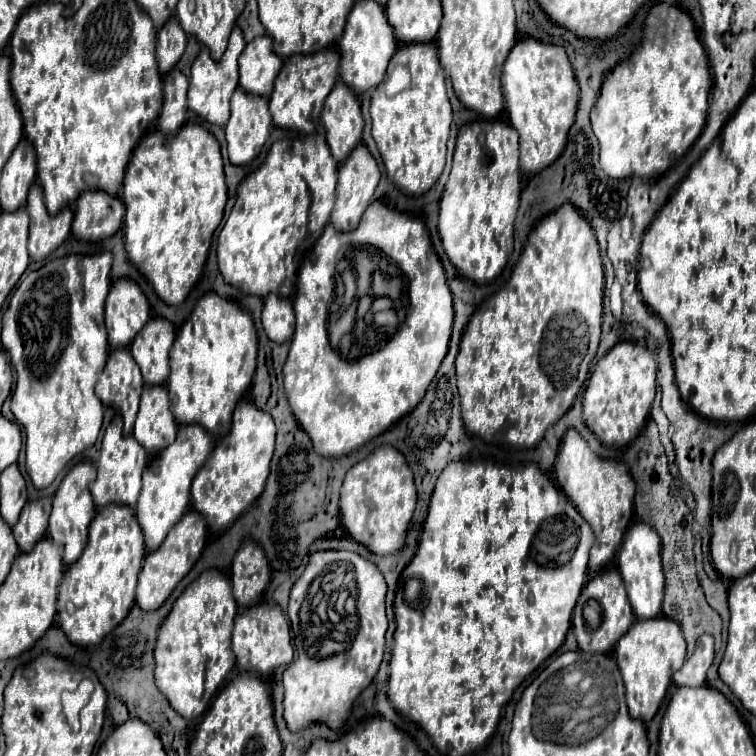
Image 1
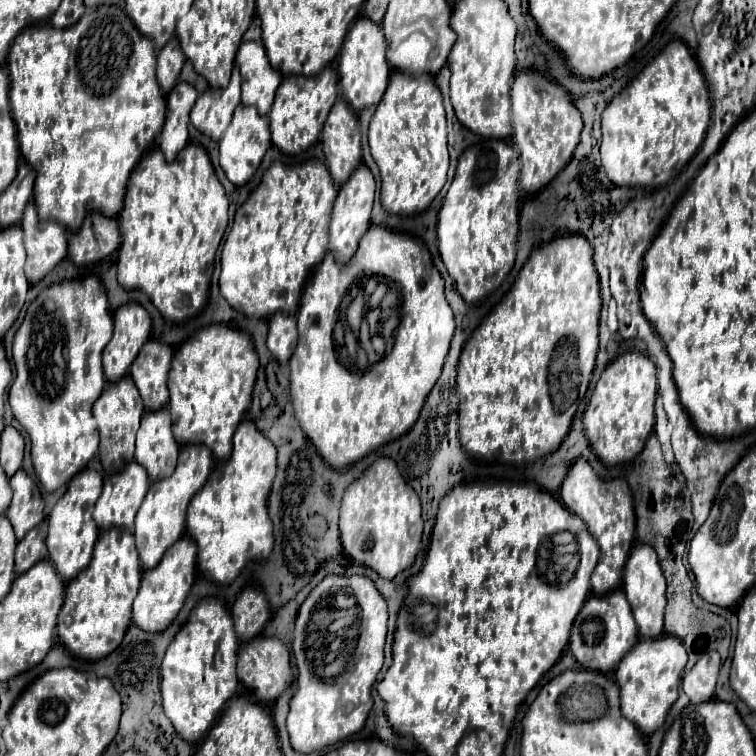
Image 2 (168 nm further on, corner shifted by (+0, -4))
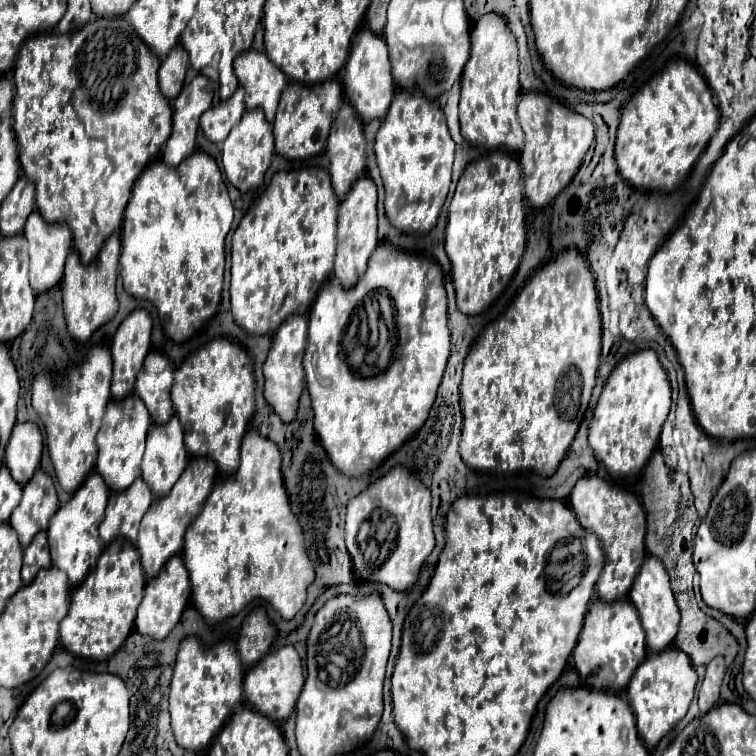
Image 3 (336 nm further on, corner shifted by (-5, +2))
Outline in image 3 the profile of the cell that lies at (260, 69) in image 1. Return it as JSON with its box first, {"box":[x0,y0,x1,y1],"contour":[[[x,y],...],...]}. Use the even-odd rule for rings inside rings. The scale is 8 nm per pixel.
{"box":[234,49,286,123],"contour":[[[254,49],[242,53],[234,63],[234,73],[246,93],[246,109],[262,109],[268,123],[276,115],[276,107],[286,87],[286,75],[264,55]]]}

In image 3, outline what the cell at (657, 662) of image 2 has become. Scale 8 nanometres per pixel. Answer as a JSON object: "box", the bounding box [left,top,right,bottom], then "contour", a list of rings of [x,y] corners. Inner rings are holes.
{"box":[628,649,698,749],"contour":[[[668,649],[662,653],[648,653],[646,661],[636,669],[630,685],[628,685],[628,701],[636,715],[636,729],[638,737],[644,741],[648,749],[654,749],[658,741],[678,725],[688,713],[688,707],[694,699],[698,675],[682,651]]]}

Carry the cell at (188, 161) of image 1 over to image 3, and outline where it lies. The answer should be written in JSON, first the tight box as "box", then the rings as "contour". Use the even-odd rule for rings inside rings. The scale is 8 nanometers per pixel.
{"box":[122,151,234,345],"contour":[[[194,151],[178,167],[168,167],[162,161],[154,161],[134,183],[122,223],[122,283],[132,297],[148,299],[156,305],[164,333],[178,345],[188,341],[216,313],[220,305],[226,265],[224,241],[232,227],[232,217],[234,209],[222,173],[216,161],[204,151]]]}

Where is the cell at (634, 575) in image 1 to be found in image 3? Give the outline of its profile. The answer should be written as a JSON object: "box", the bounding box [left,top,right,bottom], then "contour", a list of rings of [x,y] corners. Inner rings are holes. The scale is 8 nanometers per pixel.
{"box":[630,555,680,651],"contour":[[[650,555],[644,561],[644,565],[632,585],[630,601],[634,603],[634,607],[640,615],[640,621],[642,621],[644,633],[646,633],[648,651],[664,651],[664,649],[672,647],[674,637],[678,633],[678,625],[680,625],[680,611],[678,611],[678,603],[674,599],[674,593],[670,589],[670,577],[668,577],[666,567],[660,559]]]}

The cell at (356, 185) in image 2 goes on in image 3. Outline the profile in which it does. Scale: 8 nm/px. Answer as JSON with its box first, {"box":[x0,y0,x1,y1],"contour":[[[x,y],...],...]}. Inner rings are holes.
{"box":[334,177,378,289],"contour":[[[362,177],[352,185],[352,191],[346,195],[346,199],[338,207],[338,249],[336,249],[336,263],[334,263],[334,277],[340,279],[338,283],[346,289],[354,287],[362,275],[366,273],[368,259],[378,247],[378,219],[376,219],[376,185],[370,177]]]}

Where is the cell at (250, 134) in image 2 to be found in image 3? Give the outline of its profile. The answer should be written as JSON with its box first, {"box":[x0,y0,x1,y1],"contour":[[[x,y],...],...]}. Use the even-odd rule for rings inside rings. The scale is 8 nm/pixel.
{"box":[222,111,274,193],"contour":[[[246,111],[238,127],[228,135],[222,147],[222,165],[228,181],[240,191],[246,193],[256,189],[264,183],[264,173],[274,157],[274,139],[272,139],[272,125],[264,119],[260,111]]]}

